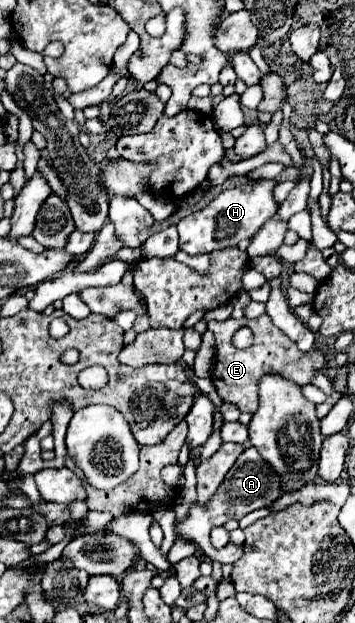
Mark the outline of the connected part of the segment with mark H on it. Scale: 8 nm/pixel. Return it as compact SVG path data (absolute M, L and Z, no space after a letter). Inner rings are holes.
M258 179L242 187L222 191L204 209L190 213L178 221L180 249L186 251L188 255L202 255L202 253L234 247L242 239L252 239L260 231L260 227L268 219L272 219L278 211L278 203L272 195L274 187L276 187L274 179Z

